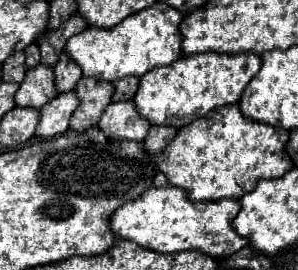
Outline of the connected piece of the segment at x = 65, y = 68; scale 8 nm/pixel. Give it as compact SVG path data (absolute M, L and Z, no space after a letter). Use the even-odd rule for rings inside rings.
M64 53L58 61L58 65L54 67L54 79L56 79L56 91L58 93L66 93L66 91L72 91L78 83L78 79L82 77L82 71L80 67L68 59Z

